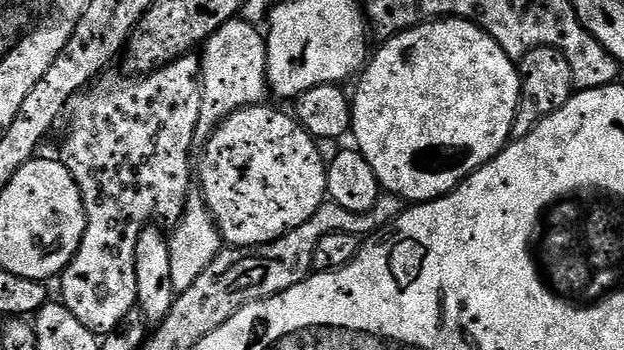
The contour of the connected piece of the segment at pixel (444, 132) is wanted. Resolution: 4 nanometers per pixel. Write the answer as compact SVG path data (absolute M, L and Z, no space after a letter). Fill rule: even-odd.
M442 18L440 20L434 20L431 22L422 22L419 26L412 26L409 30L404 30L401 34L395 35L394 38L386 38L380 43L381 47L376 47L375 53L368 59L367 65L360 71L359 79L361 78L361 83L357 86L357 95L354 93L351 98L351 109L353 112L353 124L351 127L351 138L354 138L356 149L361 151L361 154L367 160L367 164L371 164L371 168L375 172L375 176L379 180L382 191L388 192L390 194L397 194L406 203L416 204L419 202L433 202L436 198L442 198L444 194L449 194L453 191L459 183L465 181L465 179L470 178L470 176L480 168L480 166L485 166L491 161L497 154L501 153L506 146L509 145L511 139L513 138L513 125L515 124L515 116L517 115L517 105L521 102L521 75L519 73L518 67L515 65L514 59L510 58L507 52L503 52L503 48L499 48L499 44L493 37L488 34L485 30L480 30L474 22L468 22L465 18Z

